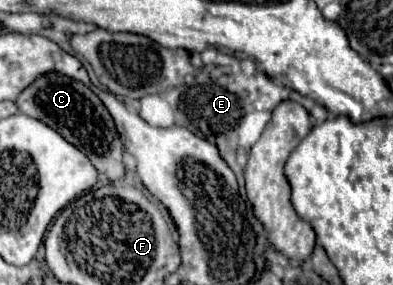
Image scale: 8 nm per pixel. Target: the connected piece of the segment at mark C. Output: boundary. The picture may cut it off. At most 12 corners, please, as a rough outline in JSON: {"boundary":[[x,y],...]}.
{"boundary":[[59,73],[19,97],[113,183],[123,143],[101,99]]}

